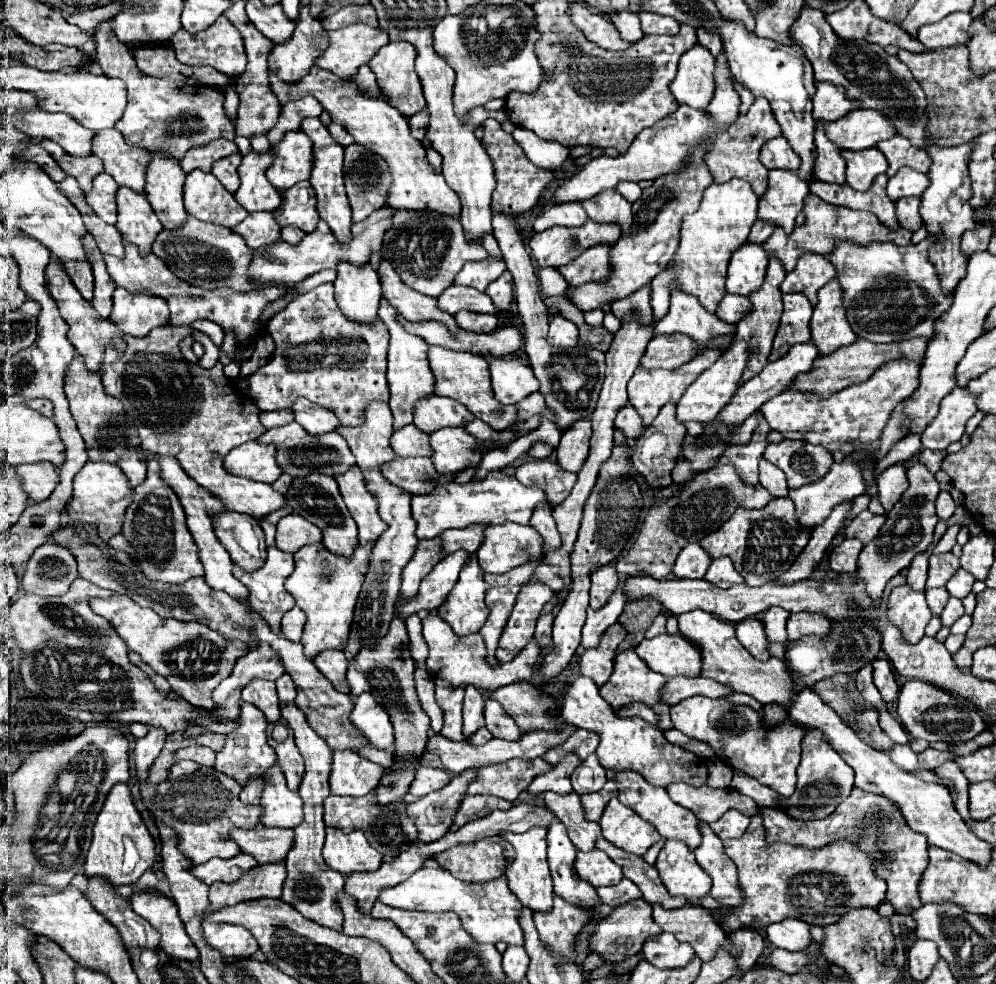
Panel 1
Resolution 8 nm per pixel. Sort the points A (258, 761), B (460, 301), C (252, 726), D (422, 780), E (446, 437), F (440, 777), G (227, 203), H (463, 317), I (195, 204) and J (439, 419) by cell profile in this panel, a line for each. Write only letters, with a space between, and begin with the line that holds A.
A C
B
D F
E
G I
H
J

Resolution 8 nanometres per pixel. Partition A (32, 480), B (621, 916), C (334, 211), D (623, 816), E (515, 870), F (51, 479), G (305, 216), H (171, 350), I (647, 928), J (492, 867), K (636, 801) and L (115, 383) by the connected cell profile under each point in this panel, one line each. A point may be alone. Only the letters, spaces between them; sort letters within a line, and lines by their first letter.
A F
B I
C
D
E
G
H L
J
K

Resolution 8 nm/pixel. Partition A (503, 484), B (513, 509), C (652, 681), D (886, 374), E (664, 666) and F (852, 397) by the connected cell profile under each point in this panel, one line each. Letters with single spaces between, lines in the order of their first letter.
A B
C
D F
E

